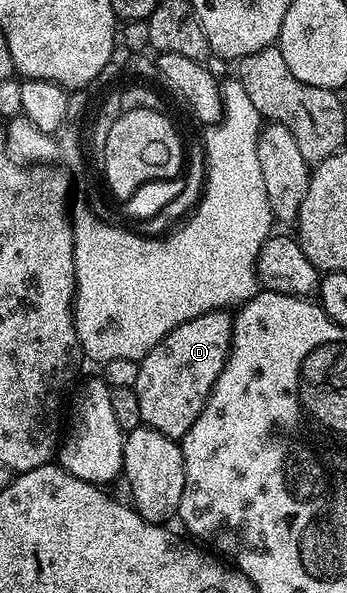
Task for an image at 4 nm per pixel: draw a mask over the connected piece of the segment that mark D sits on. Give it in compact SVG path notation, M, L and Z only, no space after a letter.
M224 310L207 312L170 330L140 361L135 389L143 423L174 441L184 437L202 414L231 348L232 316Z

